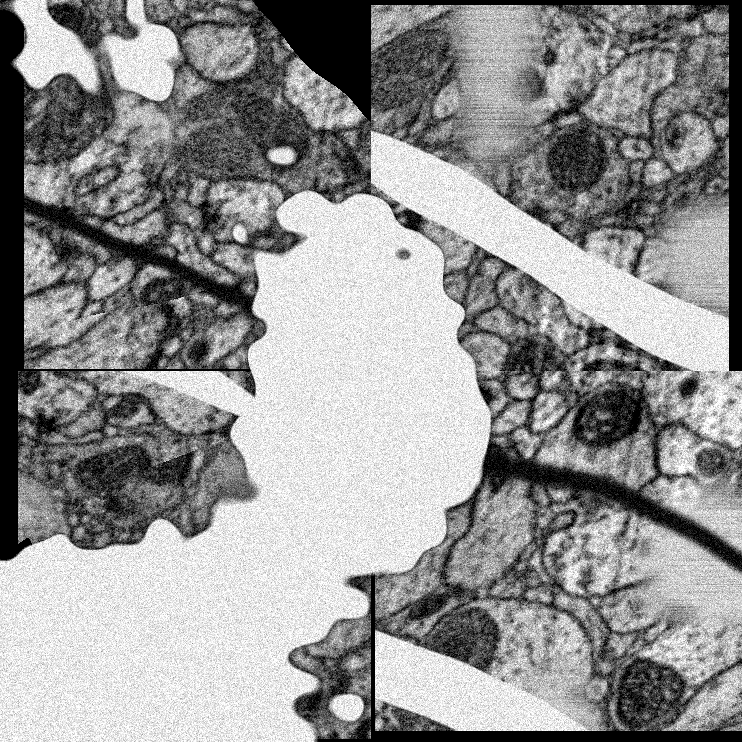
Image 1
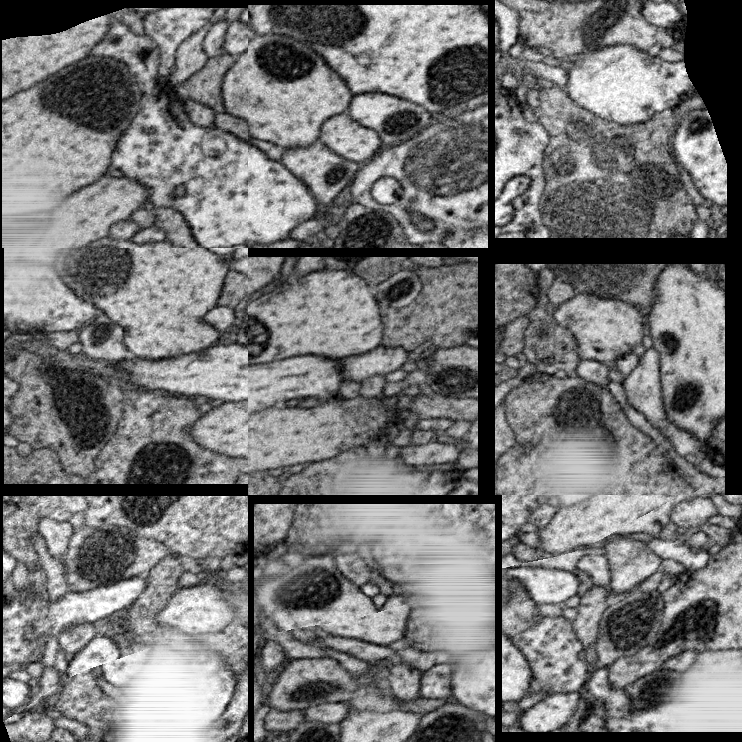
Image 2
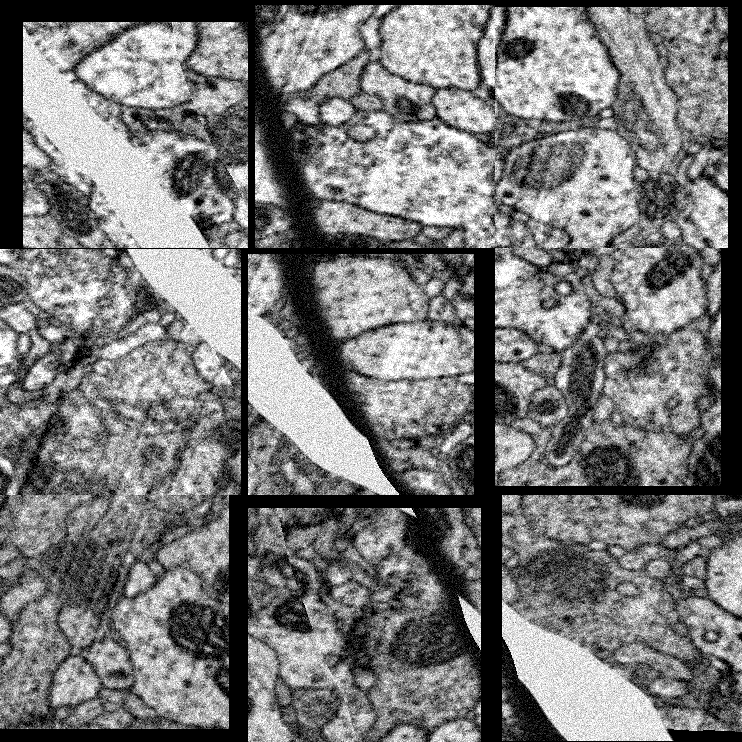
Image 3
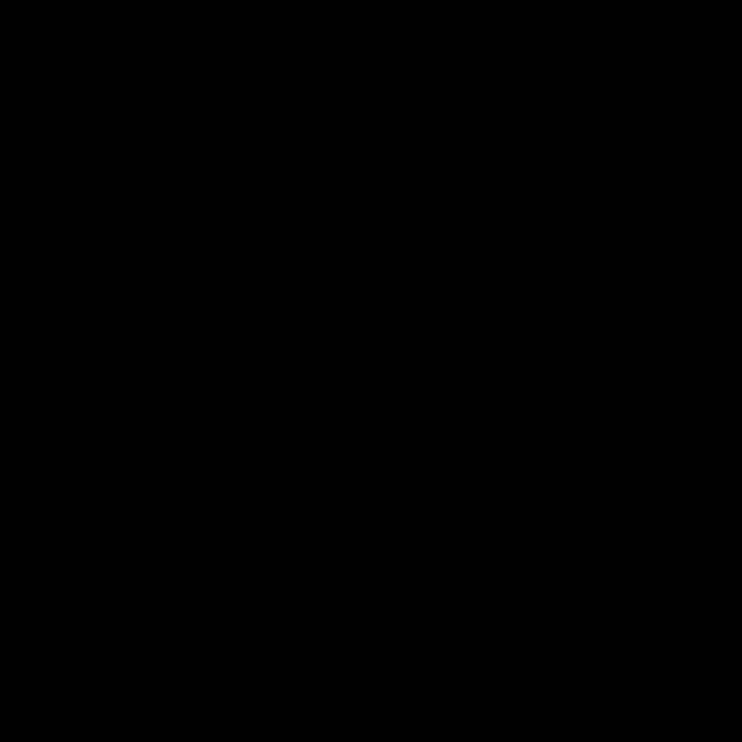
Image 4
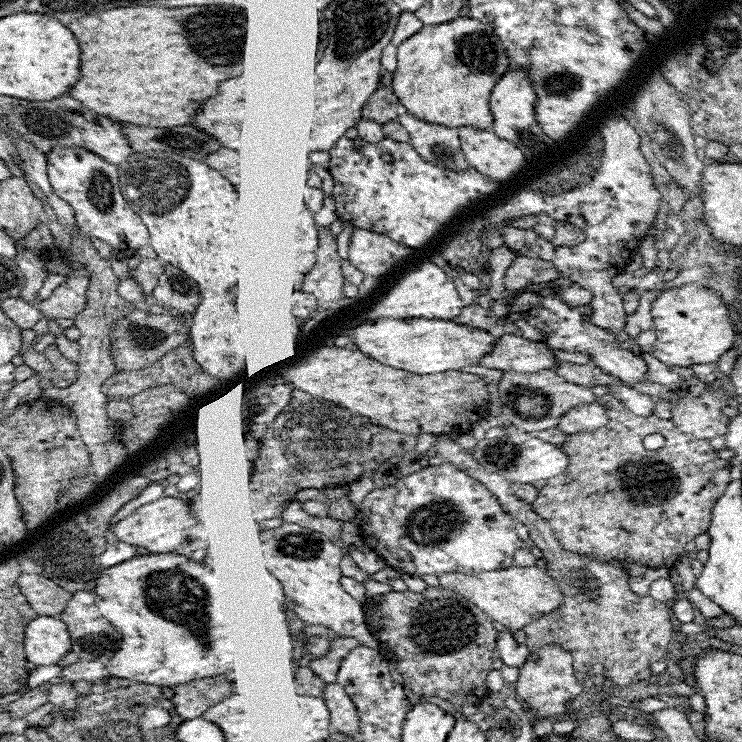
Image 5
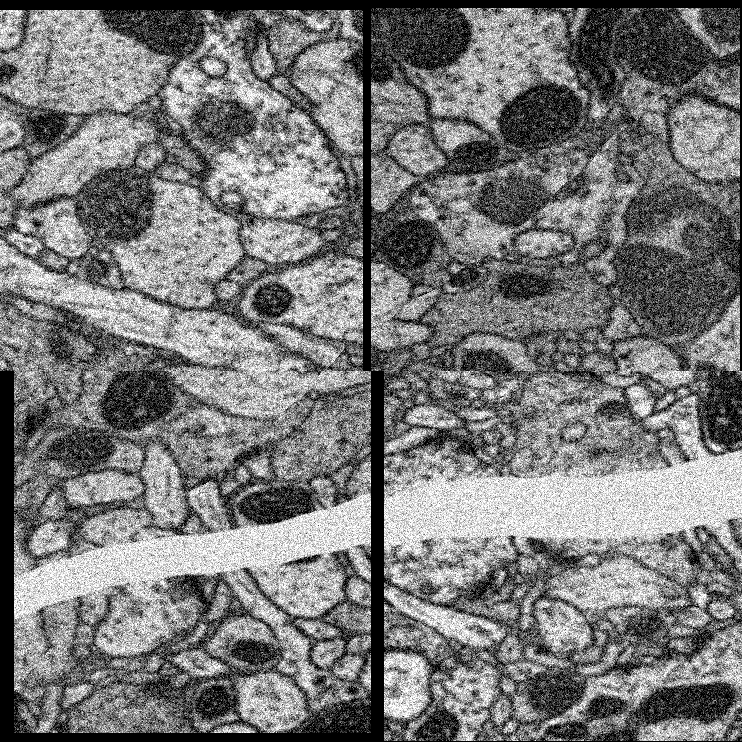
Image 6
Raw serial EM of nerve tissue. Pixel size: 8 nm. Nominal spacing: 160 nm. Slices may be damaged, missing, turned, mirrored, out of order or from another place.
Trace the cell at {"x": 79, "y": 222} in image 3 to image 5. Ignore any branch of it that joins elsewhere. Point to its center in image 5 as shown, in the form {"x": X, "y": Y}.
{"x": 61, "y": 538}

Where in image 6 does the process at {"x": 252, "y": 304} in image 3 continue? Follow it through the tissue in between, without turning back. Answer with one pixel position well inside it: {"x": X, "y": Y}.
{"x": 169, "y": 242}

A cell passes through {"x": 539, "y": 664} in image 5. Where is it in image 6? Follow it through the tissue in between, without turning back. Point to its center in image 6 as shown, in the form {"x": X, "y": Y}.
{"x": 563, "y": 628}

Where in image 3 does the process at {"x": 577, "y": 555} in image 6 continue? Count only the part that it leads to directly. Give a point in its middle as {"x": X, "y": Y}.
{"x": 620, "y": 477}

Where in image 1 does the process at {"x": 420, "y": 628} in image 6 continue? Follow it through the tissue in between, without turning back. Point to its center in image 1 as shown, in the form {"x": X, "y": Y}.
{"x": 582, "y": 172}

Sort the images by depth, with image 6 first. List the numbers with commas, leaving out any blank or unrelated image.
6, 2, 1, 5, 3

